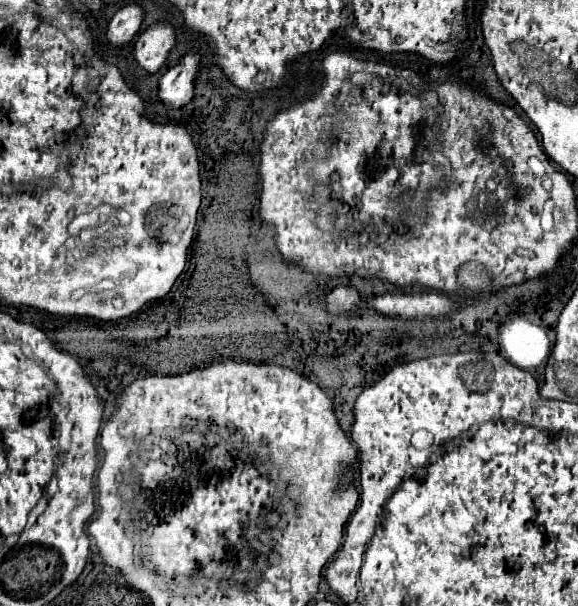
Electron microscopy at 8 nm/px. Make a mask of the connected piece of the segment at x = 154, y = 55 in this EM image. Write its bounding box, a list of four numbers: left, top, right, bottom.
[133,24,175,74]

